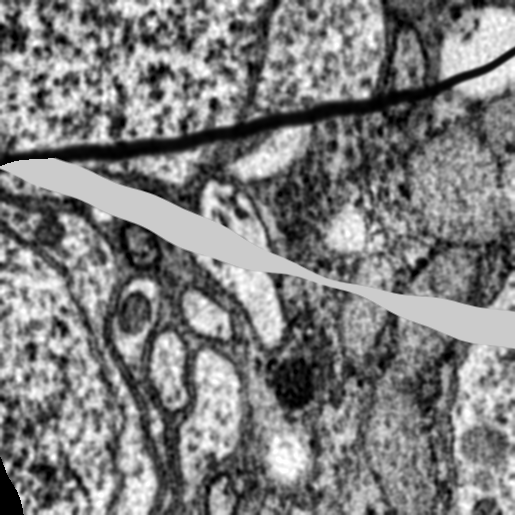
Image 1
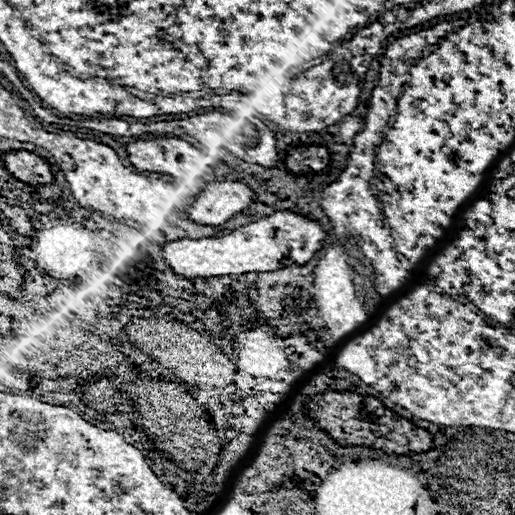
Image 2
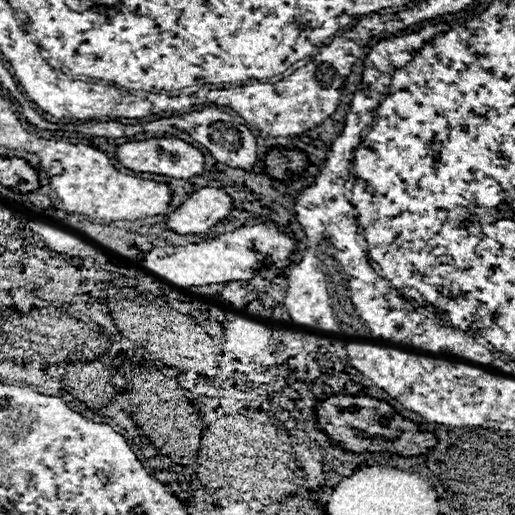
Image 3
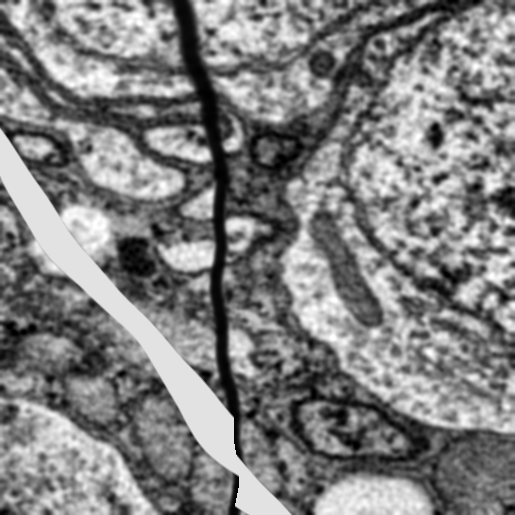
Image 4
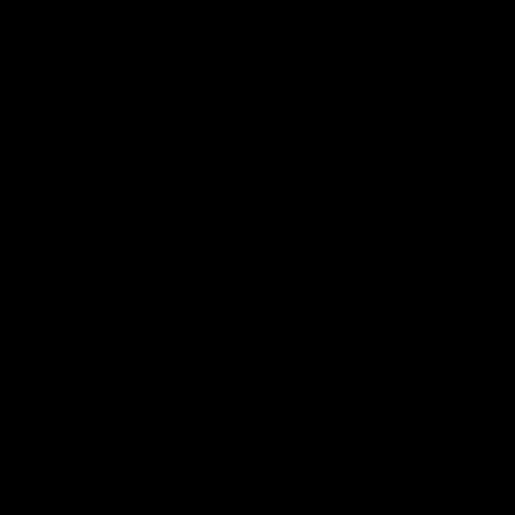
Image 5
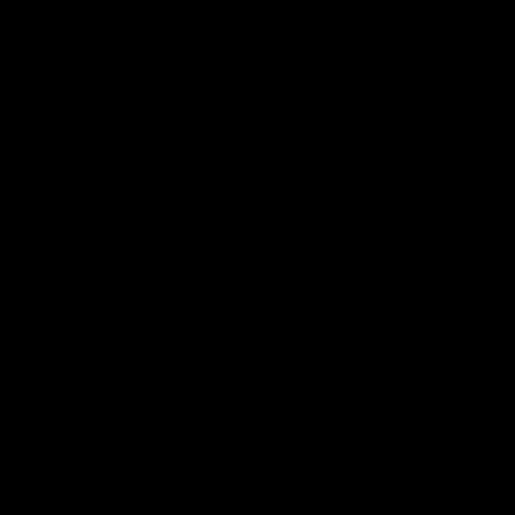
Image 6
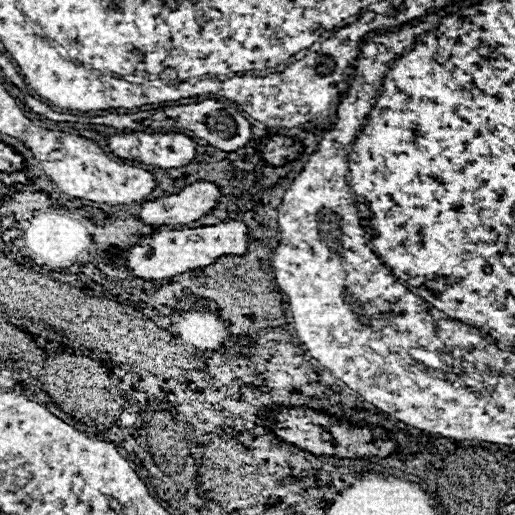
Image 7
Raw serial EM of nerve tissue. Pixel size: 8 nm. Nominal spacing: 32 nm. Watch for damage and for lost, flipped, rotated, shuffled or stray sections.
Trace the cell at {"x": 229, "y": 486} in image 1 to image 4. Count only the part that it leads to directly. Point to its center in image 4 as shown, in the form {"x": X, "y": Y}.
{"x": 38, "y": 148}

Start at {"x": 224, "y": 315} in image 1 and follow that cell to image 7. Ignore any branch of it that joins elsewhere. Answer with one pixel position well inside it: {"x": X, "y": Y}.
{"x": 198, "y": 200}

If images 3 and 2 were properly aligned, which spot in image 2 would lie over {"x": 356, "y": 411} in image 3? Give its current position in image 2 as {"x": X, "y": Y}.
{"x": 343, "y": 406}

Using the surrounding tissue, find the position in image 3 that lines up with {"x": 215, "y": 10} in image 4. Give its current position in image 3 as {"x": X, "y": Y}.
{"x": 223, "y": 24}

